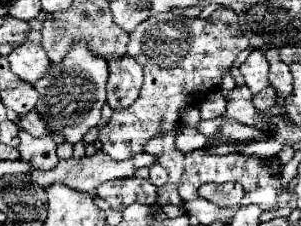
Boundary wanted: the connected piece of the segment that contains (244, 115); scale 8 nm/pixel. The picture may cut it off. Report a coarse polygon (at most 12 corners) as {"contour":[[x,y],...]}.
{"contour":[[246,86],[232,90],[226,112],[240,124],[266,132],[270,116],[260,116]]}

